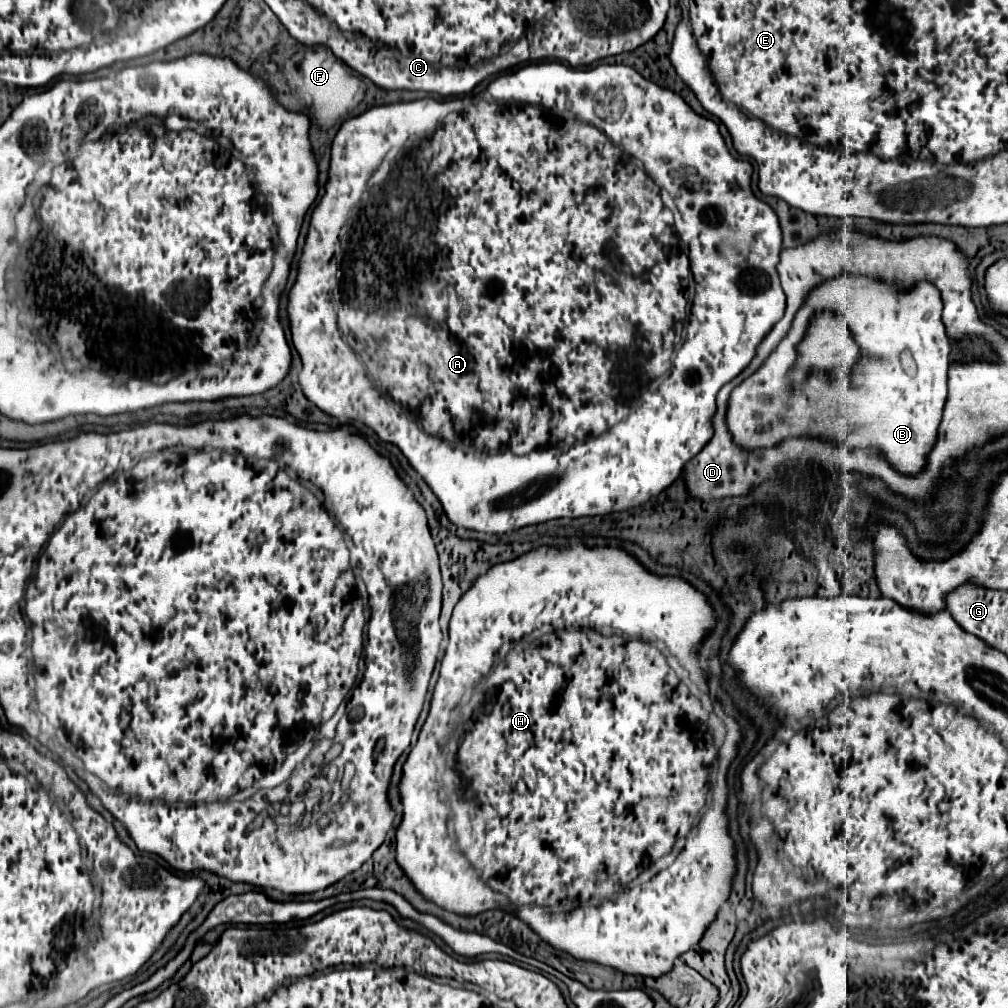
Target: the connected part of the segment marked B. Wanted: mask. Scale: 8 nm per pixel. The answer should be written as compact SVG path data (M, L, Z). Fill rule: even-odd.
M842 273L834 279L822 281L806 295L788 335L776 345L762 367L732 391L726 409L728 433L732 435L734 443L740 445L740 449L768 449L770 445L774 447L788 437L814 437L820 441L832 441L848 451L872 447L894 471L902 475L918 475L924 471L928 455L938 441L938 427L948 399L948 367L950 339L942 323L942 297L940 291L930 285L930 281L918 281L910 289L900 289L898 285L888 285L872 277ZM820 309L842 315L854 333L854 341L858 341L858 347L864 351L864 359L854 371L854 387L844 381L832 381L822 373L814 373L802 383L800 391L788 393L786 381L798 357L796 345L806 335L810 317Z

